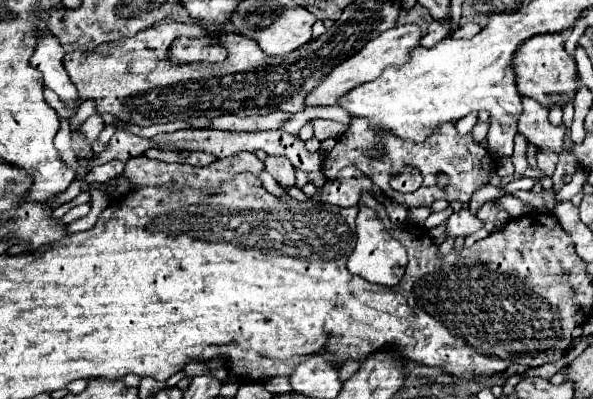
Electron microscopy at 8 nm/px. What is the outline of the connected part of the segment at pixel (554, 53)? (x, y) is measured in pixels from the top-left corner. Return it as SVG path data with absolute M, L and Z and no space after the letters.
M537 34L529 40L525 40L525 44L521 44L521 48L515 50L513 54L513 62L511 68L515 72L515 84L517 90L523 96L531 96L537 102L541 102L545 108L551 108L555 104L565 104L565 102L557 102L557 100L549 100L545 98L547 94L567 94L569 98L575 96L577 92L577 84L575 84L575 76L577 76L577 68L575 68L575 60L573 56L569 56L565 52L565 40L563 34Z

